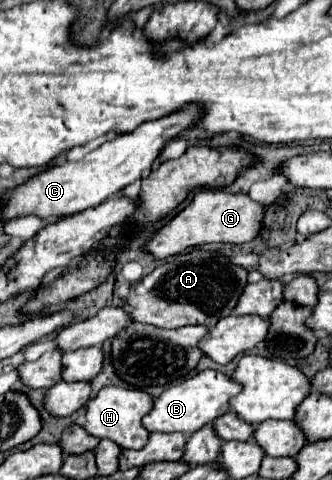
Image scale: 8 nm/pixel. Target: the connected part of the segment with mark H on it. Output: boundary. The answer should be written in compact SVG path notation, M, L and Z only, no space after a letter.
M106 386L94 398L88 400L86 406L86 422L84 430L96 438L108 438L116 442L120 448L140 450L148 442L148 432L142 428L142 418L150 412L154 398L136 388L124 386Z

